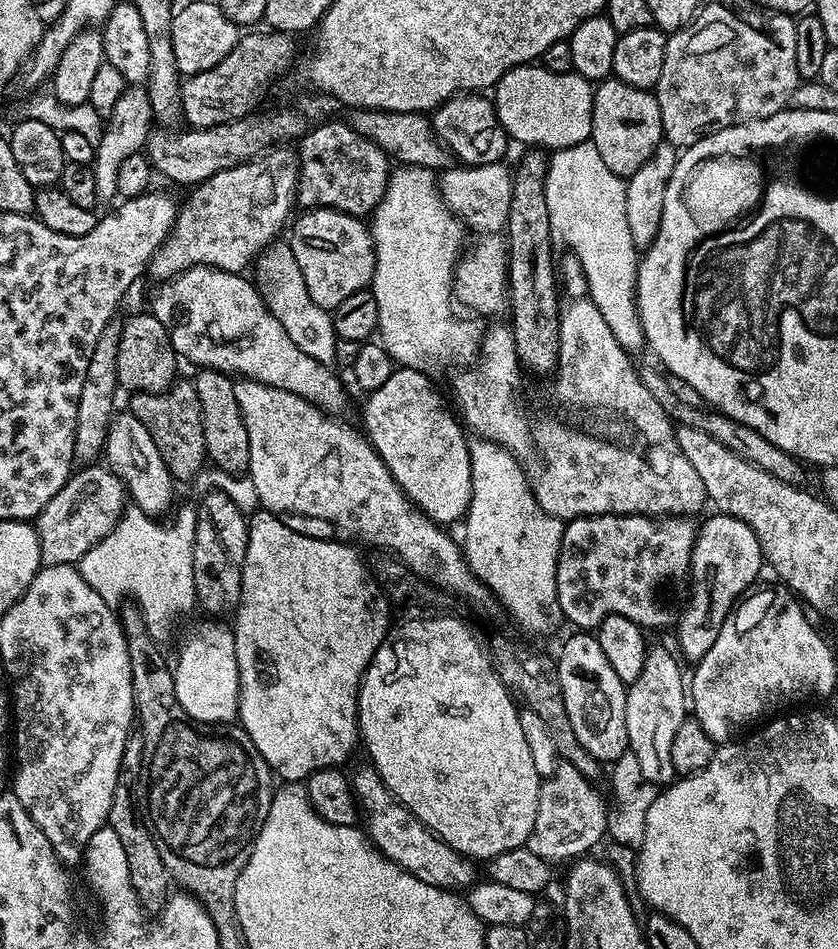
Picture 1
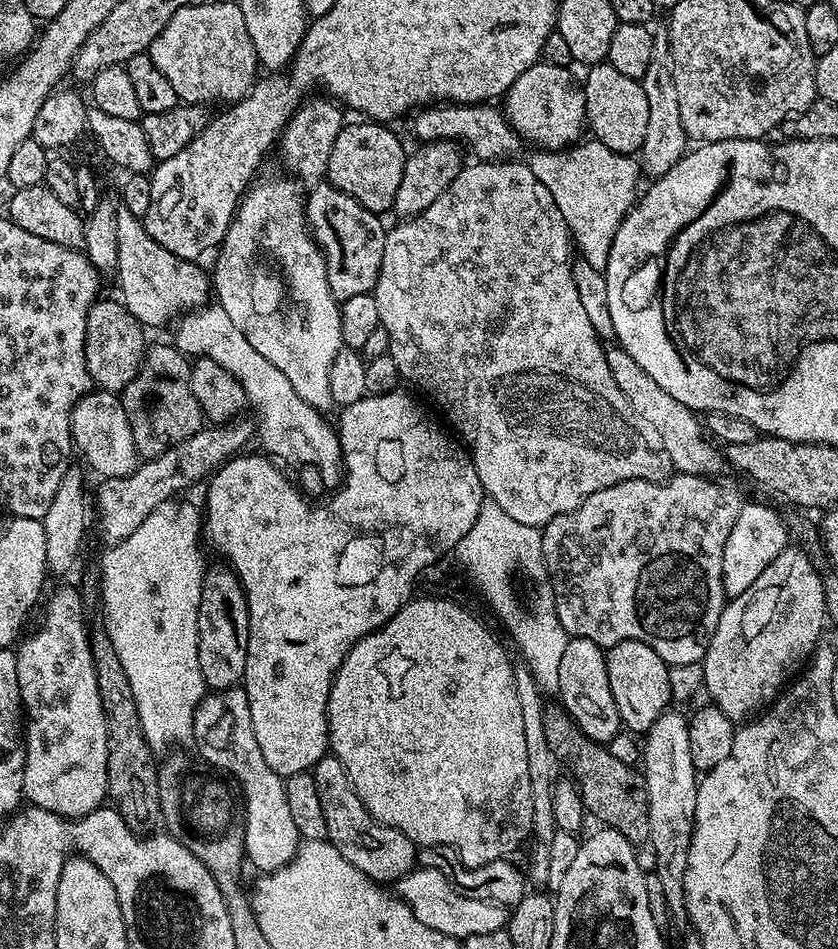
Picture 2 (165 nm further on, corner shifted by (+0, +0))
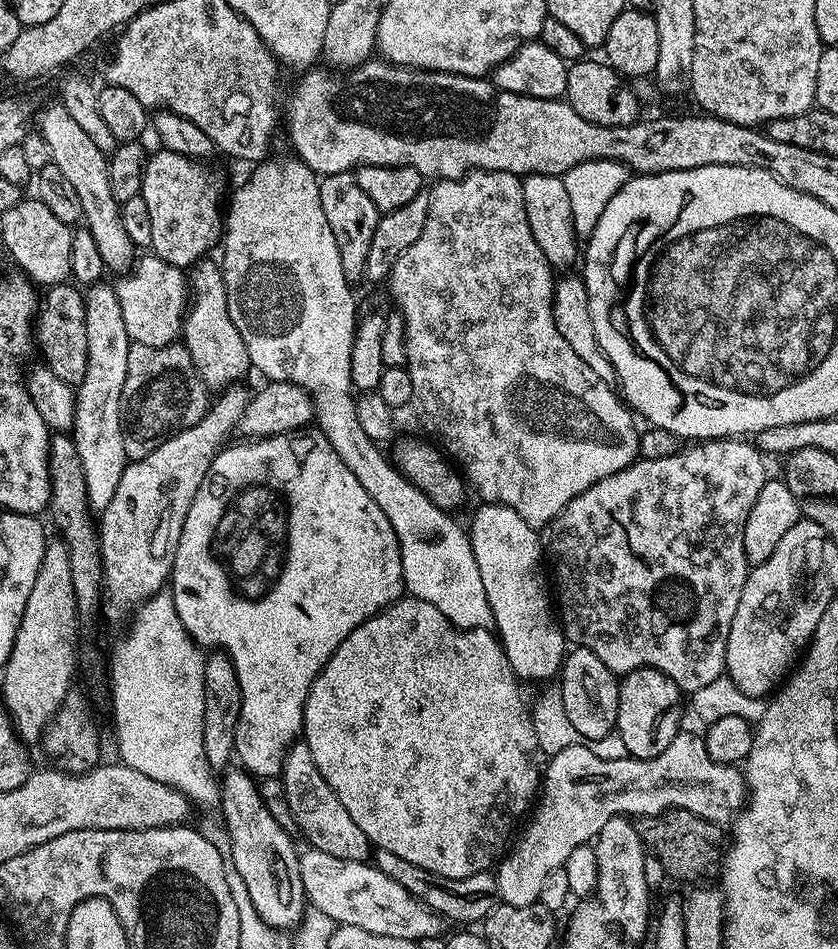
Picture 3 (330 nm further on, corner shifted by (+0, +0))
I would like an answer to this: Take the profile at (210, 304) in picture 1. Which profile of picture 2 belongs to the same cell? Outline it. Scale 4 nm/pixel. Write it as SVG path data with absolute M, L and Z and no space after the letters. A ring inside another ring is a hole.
M120 206L117 207L116 212L118 256L114 276L120 279L120 293L118 293L118 296L130 315L141 326L151 330L151 328L160 328L163 324L169 323L168 325L171 325L181 314L209 303L210 288L208 292L208 276L199 268L201 265L197 261L178 258L178 254L170 254L170 250L166 250L166 246L154 242L154 238L150 238L150 234L144 229L141 217L132 216L130 210Z

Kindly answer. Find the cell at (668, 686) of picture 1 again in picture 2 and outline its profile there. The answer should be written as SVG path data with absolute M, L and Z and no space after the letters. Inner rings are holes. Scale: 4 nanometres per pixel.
M664 712L654 726L643 737L644 740L644 789L647 792L647 814L649 818L648 839L656 855L654 870L666 890L668 924L676 928L688 928L690 921L684 897L686 866L690 858L690 838L696 805L698 773L690 758L689 717L680 712Z

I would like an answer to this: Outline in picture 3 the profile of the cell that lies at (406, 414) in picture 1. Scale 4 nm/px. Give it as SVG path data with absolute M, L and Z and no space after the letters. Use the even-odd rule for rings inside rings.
M309 426L277 436L252 438L244 443L248 444L233 443L220 449L198 494L194 494L194 502L182 526L182 538L178 538L174 554L170 595L174 610L178 610L178 618L182 618L182 626L186 626L197 645L204 650L226 650L234 670L237 671L238 685L241 687L241 713L238 714L237 730L234 734L234 756L237 761L240 759L239 767L256 778L276 778L283 773L284 759L288 757L289 748L297 743L298 737L304 731L304 707L314 678L318 678L334 650L338 650L340 643L359 624L366 622L371 616L377 616L389 604L401 599L405 586L400 543L396 532L390 526L386 514L382 514L378 502L374 502L374 498L370 498L370 494L362 490L362 482L358 482L358 478L350 474L350 466L342 462L342 458L319 427Z

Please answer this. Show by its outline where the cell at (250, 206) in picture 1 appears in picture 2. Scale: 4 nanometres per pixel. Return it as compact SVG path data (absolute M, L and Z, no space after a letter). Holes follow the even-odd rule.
M316 94L305 99L304 103L297 108L296 113L288 119L288 127L280 134L278 152L280 148L280 156L284 159L285 166L289 168L285 169L301 185L319 184L327 177L334 138L338 138L338 134L346 123L346 117L343 114L345 115L337 101L327 95Z

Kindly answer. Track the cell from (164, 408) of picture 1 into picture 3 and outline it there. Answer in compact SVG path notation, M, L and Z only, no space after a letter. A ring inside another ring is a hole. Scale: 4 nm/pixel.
M183 343L163 344L160 348L145 344L130 344L120 408L121 426L124 428L125 454L129 461L146 458L146 454L154 451L162 440L167 440L175 432L181 432L197 424L208 413L209 407L210 390L198 374Z

